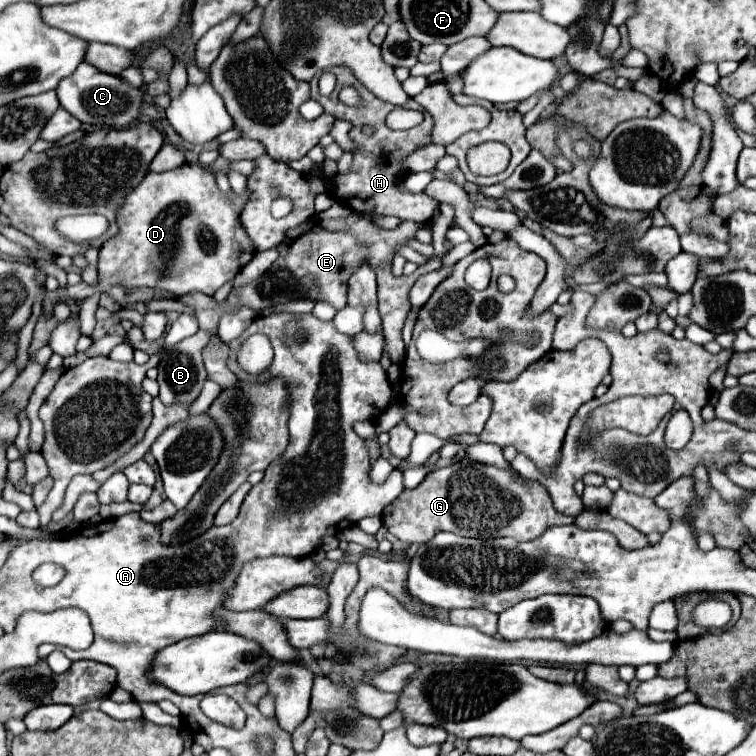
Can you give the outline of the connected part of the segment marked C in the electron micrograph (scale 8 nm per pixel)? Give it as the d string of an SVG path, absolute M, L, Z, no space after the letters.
M80 63L78 69L62 79L56 87L56 95L60 105L70 111L78 121L90 123L96 127L128 127L140 119L140 105L142 105L142 91L132 89L126 81L116 75L102 73L88 63Z

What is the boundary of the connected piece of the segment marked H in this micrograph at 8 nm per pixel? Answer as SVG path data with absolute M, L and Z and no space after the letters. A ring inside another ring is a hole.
M338 65L338 67L332 67L328 69L332 71L336 77L338 77L338 83L336 83L336 89L332 91L332 95L328 97L320 97L318 95L318 77L314 75L312 81L310 81L310 87L312 87L312 99L316 99L326 113L334 115L336 119L344 119L344 121L350 121L354 127L350 129L350 139L356 141L362 151L356 153L354 157L354 165L352 165L352 171L342 177L342 175L336 175L332 179L332 191L334 195L344 201L346 205L350 205L354 211L358 213L380 213L380 215L394 215L394 217L400 217L402 220L410 220L416 223L430 221L434 207L438 205L436 199L424 195L424 193L418 193L418 195L412 195L412 193L406 193L400 189L400 181L402 181L402 175L404 175L404 169L402 169L402 159L422 147L424 143L430 143L430 131L432 131L432 117L428 113L424 113L424 121L418 125L418 127L412 127L408 131L392 131L388 125L386 125L386 117L388 113L392 111L392 105L390 103L384 103L380 101L378 97L374 97L356 77L354 73L346 67L346 65ZM346 85L354 85L360 93L362 93L362 99L364 103L358 107L358 109L350 109L346 105L342 105L338 101L338 91ZM368 125L374 129L372 135L364 135L362 133L362 127Z

